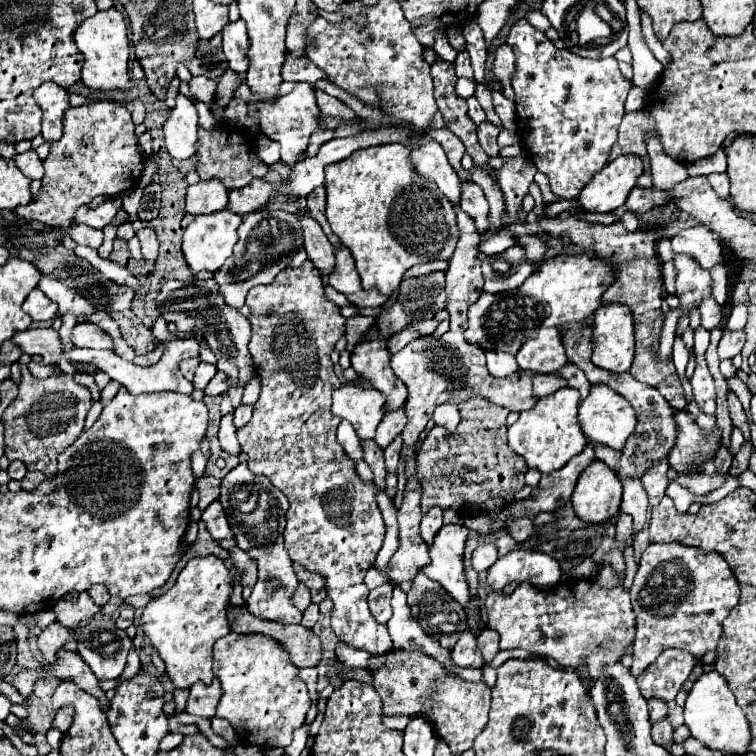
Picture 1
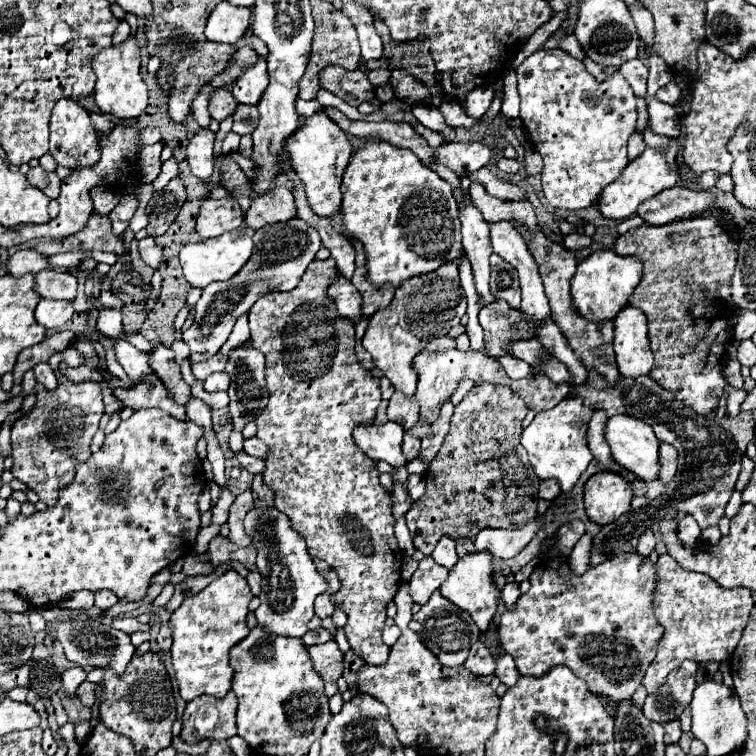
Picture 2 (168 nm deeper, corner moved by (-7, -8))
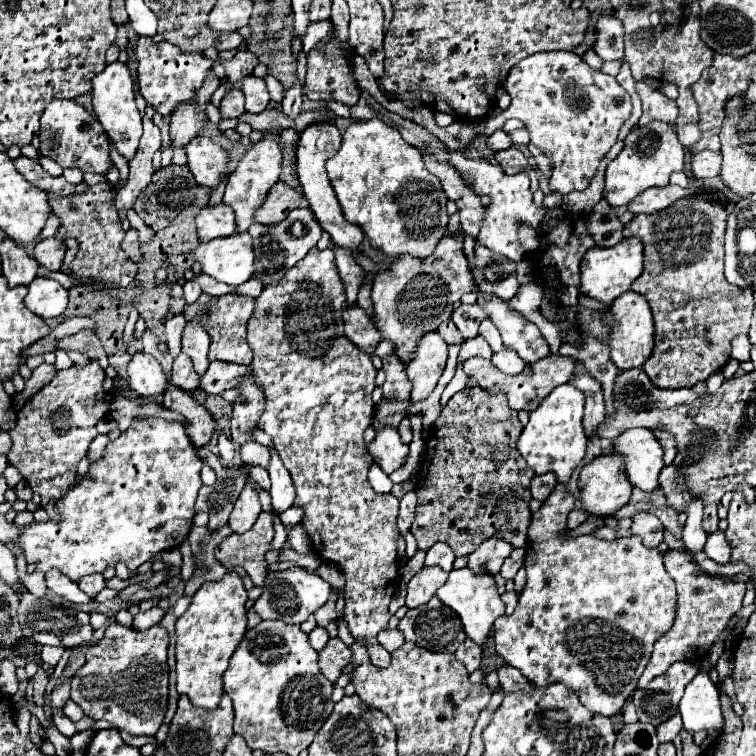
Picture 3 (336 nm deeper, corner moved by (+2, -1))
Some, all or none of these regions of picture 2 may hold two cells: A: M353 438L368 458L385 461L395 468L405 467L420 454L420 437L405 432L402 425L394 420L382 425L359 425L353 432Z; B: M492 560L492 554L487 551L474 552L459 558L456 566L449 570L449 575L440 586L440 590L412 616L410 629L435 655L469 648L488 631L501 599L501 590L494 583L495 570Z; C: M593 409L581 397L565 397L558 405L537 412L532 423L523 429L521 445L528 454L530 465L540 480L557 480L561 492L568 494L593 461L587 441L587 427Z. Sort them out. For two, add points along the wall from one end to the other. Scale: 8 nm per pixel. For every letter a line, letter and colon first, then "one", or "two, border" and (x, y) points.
A: two, border (405, 432), (402, 436), (401, 448), (404, 457), (408, 461)
B: two, border (440, 590), (445, 597), (469, 615), (482, 634)
C: one

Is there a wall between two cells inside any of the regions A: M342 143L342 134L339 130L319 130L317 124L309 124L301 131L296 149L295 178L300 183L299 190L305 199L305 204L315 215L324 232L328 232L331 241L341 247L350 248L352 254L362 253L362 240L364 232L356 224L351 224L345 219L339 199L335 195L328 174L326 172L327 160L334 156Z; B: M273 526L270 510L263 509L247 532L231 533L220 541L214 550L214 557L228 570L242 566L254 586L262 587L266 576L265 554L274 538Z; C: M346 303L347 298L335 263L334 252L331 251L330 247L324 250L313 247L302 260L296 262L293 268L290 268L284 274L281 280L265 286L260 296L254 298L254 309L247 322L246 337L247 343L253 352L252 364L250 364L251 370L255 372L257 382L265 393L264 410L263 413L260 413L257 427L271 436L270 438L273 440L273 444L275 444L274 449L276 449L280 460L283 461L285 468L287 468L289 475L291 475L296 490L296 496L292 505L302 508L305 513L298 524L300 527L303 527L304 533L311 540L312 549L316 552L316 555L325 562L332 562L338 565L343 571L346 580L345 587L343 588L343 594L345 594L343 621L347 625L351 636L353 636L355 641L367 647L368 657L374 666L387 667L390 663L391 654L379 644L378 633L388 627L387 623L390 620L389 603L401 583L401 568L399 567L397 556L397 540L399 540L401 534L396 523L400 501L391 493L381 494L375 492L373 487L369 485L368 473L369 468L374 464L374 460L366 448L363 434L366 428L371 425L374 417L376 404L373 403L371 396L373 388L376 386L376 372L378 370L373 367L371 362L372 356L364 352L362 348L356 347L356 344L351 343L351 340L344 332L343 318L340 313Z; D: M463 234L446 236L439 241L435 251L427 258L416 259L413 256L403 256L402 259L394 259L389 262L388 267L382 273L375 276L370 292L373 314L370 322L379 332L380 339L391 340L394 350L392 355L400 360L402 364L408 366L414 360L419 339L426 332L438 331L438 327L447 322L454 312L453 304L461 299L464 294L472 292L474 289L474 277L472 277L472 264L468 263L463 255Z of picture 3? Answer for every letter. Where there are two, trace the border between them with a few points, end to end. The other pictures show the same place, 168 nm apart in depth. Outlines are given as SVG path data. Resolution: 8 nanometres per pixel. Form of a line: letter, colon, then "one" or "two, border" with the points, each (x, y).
A: one
B: one
C: one
D: one

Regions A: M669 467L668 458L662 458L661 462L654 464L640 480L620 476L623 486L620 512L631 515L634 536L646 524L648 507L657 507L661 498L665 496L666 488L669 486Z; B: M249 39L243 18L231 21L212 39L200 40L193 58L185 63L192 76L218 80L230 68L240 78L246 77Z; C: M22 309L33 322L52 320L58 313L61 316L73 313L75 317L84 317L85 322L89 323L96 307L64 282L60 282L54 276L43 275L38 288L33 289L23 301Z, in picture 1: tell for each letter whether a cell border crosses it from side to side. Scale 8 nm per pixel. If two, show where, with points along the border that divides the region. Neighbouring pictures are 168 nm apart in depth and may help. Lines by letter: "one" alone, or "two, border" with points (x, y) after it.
A: two, border (640, 479), (646, 493), (648, 506)
B: two, border (222, 32), (221, 49), (228, 67)
C: two, border (37, 288), (57, 306), (58, 312)

